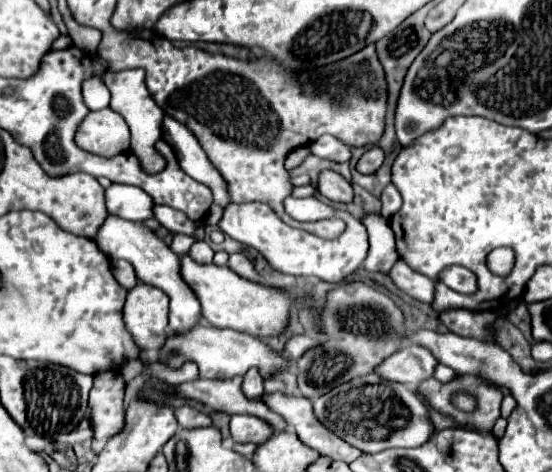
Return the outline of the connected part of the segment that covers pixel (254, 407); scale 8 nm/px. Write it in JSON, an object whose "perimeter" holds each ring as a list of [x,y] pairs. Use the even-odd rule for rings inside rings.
{"perimeter":[[[241,376],[229,378],[229,380],[195,380],[189,384],[181,384],[177,390],[181,396],[193,398],[203,402],[205,406],[209,406],[211,410],[217,412],[227,412],[227,414],[251,414],[251,416],[259,416],[261,420],[265,420],[269,426],[273,426],[275,432],[285,430],[287,422],[271,412],[261,400],[247,400],[243,398],[243,390],[241,390]]]}

